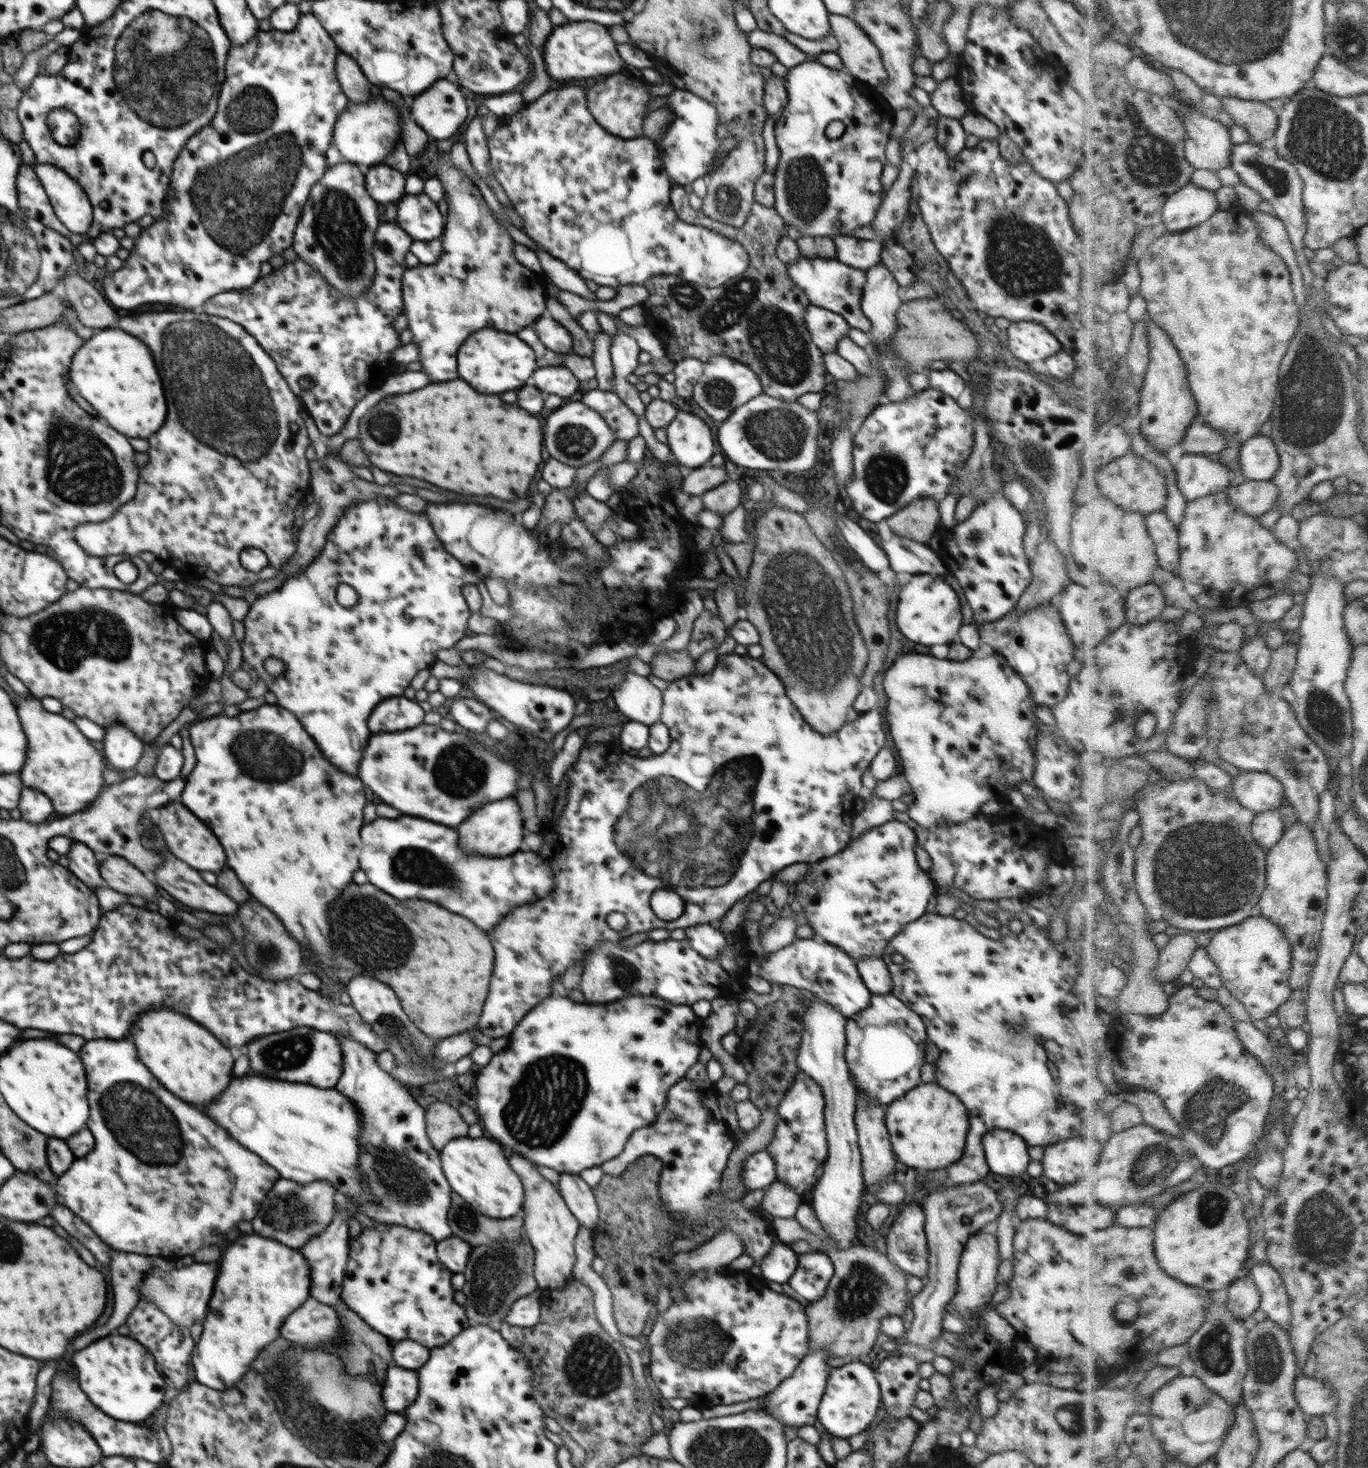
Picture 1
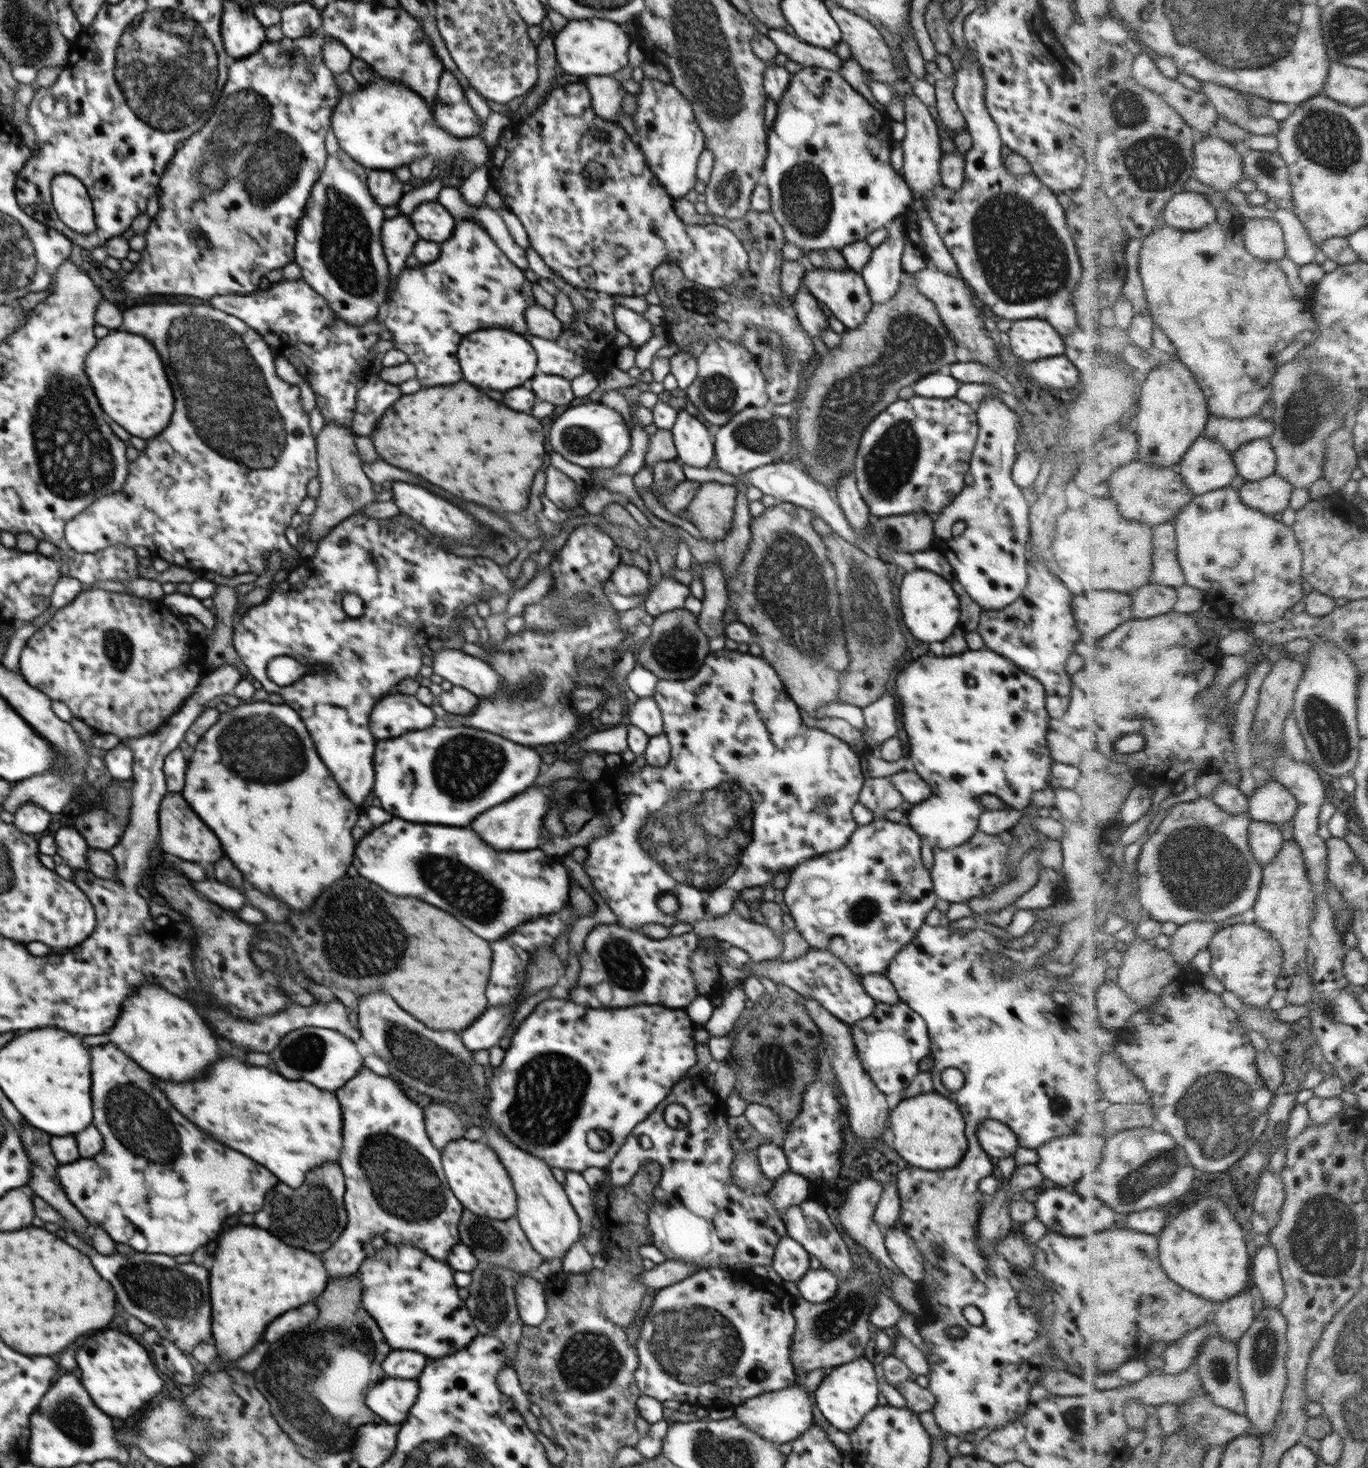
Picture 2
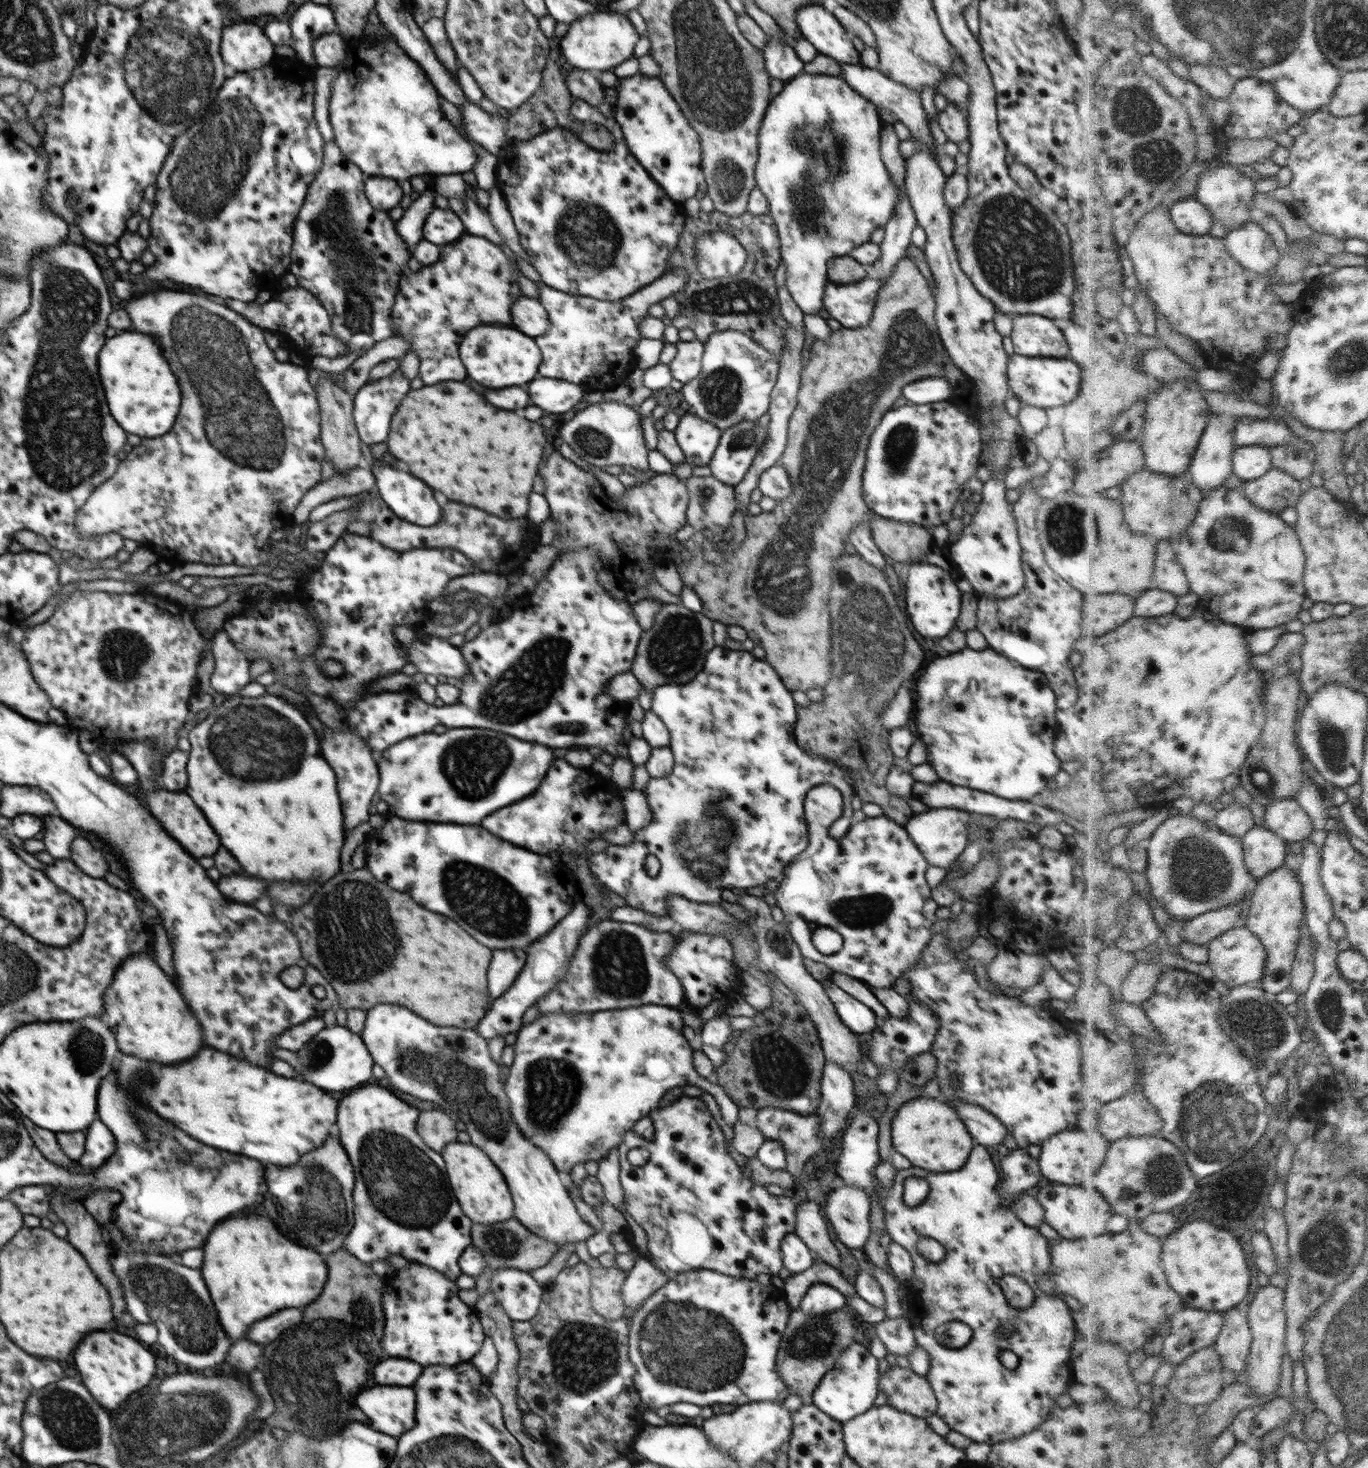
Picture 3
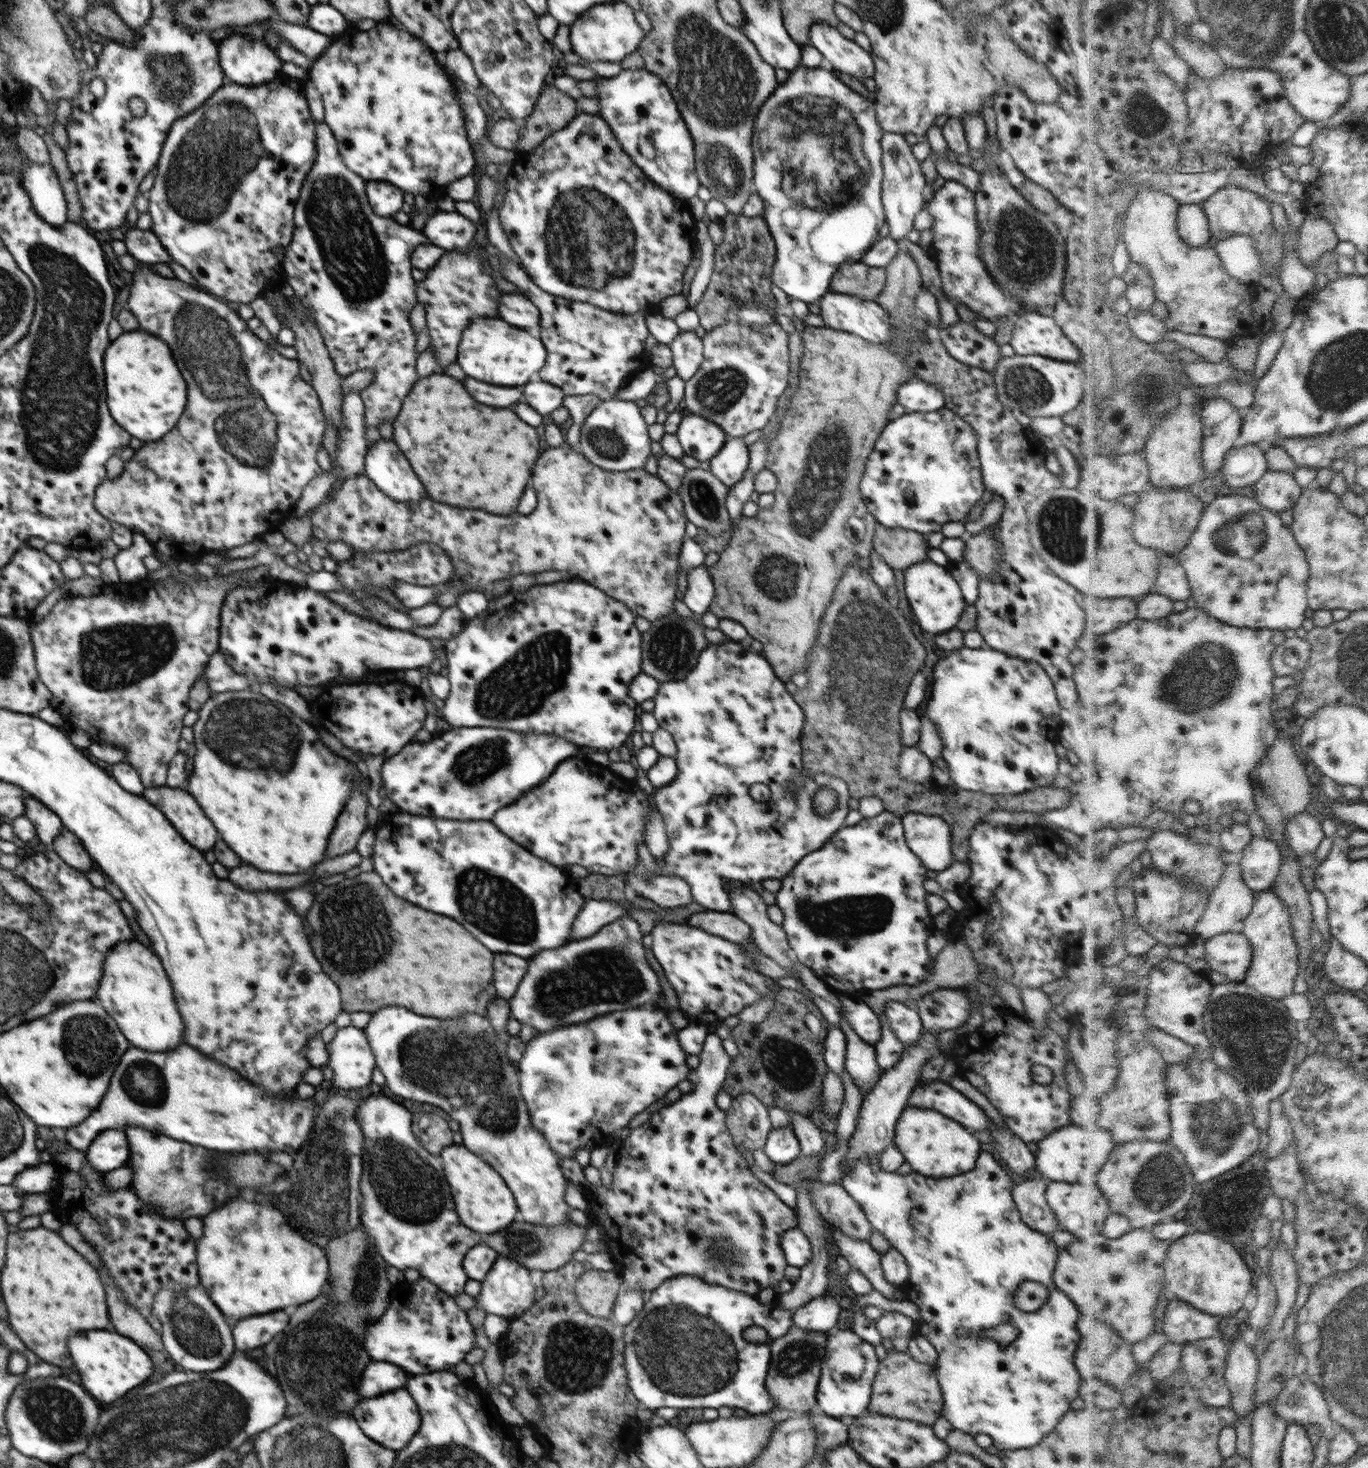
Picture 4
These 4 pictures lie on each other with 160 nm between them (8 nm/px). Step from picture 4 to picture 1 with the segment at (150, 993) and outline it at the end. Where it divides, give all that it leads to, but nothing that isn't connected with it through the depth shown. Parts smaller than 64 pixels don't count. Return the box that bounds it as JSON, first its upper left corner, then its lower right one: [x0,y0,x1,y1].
[126,1008,234,1104]

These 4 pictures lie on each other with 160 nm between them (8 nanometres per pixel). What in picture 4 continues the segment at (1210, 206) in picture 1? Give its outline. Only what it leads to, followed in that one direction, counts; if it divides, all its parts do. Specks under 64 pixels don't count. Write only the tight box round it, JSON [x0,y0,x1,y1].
[1179,204,1212,246]

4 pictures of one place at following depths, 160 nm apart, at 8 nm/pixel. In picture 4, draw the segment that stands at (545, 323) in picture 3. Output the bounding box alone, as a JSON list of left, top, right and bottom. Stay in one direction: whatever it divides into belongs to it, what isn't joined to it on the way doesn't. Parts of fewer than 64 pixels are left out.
[499,293,540,328]

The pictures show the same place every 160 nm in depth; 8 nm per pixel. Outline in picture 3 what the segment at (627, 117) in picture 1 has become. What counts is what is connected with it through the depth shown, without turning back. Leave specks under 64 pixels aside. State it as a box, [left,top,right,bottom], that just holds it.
[565,68,606,107]

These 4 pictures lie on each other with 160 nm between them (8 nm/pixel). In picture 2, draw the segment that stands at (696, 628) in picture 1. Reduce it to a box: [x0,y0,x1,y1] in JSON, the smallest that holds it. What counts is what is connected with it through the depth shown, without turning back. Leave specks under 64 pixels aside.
[697,561,728,639]

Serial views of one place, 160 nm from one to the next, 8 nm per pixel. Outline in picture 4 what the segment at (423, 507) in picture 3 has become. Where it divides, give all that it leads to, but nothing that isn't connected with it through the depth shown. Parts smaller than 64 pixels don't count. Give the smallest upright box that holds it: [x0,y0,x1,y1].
[364,438,426,506]

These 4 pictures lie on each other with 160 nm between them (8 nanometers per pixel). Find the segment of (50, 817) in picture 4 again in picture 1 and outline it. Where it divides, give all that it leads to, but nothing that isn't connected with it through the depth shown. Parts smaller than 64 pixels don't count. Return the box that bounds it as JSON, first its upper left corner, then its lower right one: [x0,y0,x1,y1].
[67,840,108,892]

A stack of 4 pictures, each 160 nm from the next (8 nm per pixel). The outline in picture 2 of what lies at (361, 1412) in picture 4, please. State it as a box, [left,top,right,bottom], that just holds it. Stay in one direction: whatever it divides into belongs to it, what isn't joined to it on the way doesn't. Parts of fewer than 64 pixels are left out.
[365,1377,420,1424]

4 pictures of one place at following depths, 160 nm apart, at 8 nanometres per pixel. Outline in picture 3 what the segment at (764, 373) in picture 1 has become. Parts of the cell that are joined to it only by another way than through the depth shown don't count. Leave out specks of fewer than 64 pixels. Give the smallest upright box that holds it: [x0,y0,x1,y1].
[666,211,785,361]

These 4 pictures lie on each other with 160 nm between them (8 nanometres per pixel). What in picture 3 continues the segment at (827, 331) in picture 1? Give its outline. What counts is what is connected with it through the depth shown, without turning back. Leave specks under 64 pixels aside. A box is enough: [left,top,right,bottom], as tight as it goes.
[755,72,899,315]

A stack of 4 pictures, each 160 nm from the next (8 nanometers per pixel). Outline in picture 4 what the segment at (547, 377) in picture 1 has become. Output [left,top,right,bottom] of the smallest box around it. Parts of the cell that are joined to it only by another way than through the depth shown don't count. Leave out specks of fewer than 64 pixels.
[524,382,565,416]

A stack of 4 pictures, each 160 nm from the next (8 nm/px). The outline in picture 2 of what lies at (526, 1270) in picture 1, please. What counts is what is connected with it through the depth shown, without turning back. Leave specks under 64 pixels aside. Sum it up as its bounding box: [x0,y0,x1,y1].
[465,1258,564,1367]

